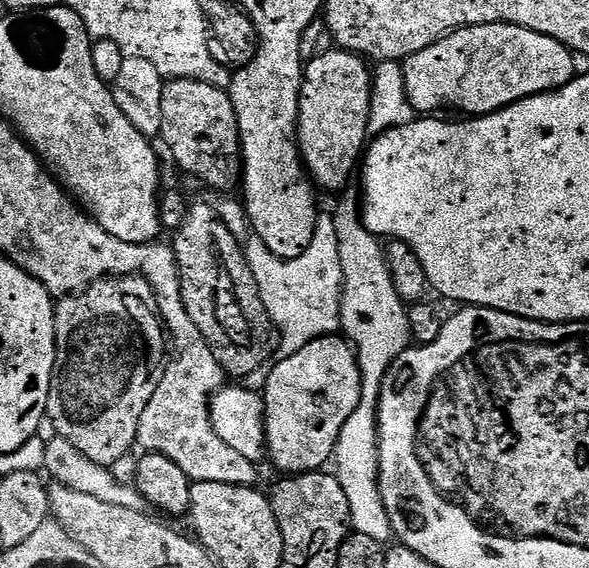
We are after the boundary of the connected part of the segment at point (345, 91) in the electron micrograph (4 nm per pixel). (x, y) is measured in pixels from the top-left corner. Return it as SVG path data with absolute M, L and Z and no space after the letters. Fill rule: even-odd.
M330 49L317 55L312 62L310 59L303 71L303 93L299 95L299 152L312 183L316 187L324 186L327 190L339 192L350 183L347 181L354 170L356 173L369 142L367 125L371 115L373 70L360 55L349 50Z

